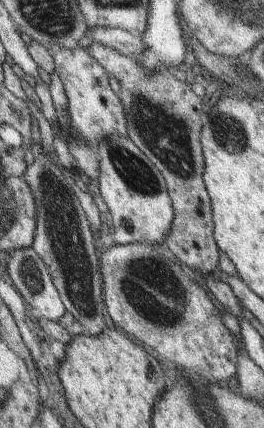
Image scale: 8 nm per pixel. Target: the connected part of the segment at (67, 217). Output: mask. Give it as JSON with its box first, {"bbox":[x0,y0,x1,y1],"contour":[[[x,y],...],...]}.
{"bbox":[23,153,105,335],"contour":[[[37,153],[35,160],[25,169],[23,181],[30,189],[36,211],[31,248],[46,265],[63,307],[82,325],[85,333],[97,335],[105,329],[101,269],[93,246],[94,236],[73,193],[74,180],[63,177],[63,173],[47,157]]]}

